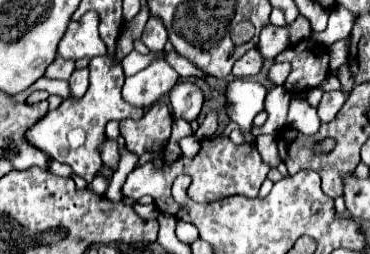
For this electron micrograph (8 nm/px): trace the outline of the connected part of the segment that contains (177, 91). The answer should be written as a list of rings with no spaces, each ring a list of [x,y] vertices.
[[[193,82],[177,84],[169,92],[169,98],[171,98],[171,108],[173,108],[175,118],[183,118],[187,122],[193,122],[199,116],[201,106],[203,106],[203,94]]]

